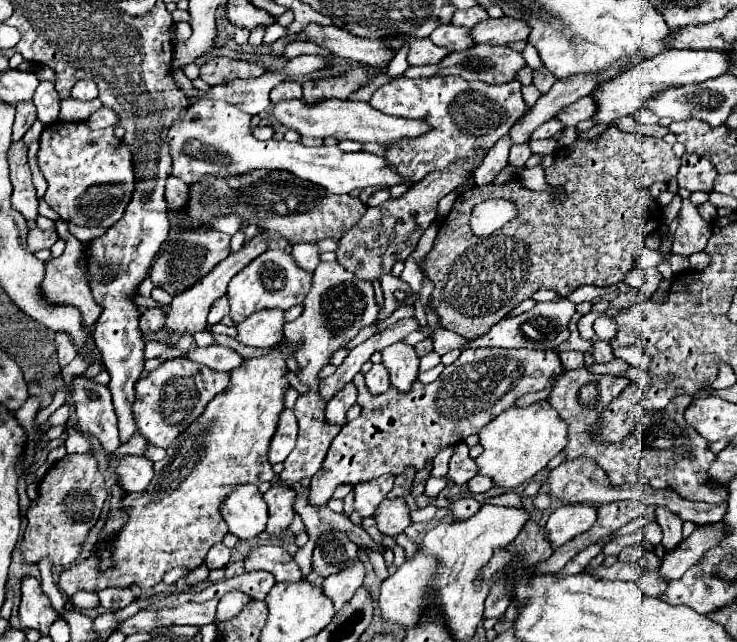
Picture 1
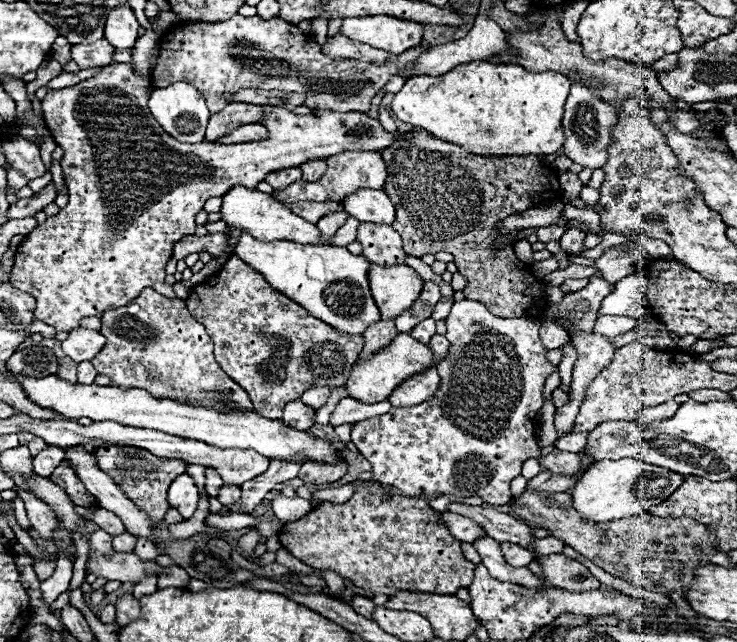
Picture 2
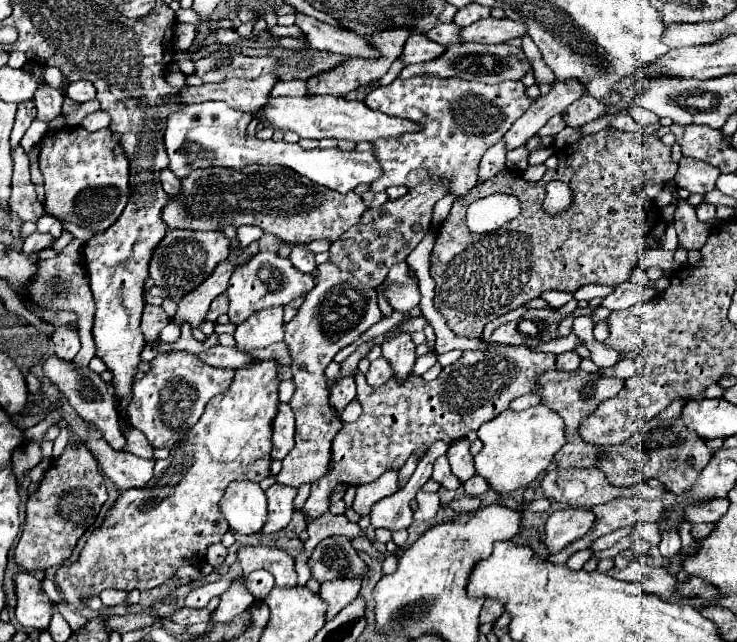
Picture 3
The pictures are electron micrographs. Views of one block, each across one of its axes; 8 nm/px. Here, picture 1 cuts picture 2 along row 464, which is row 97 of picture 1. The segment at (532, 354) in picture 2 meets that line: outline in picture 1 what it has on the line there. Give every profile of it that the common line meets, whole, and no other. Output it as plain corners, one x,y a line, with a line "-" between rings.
400,76
380,86
370,100
372,108
402,118
418,118
432,126
432,130
420,138
390,144
384,158
396,168
398,174
410,178
412,182
418,182
426,174
434,170
446,170
452,162
466,158
474,148
494,146
526,112
526,102
522,100
520,88
522,84
514,80
492,86
484,82
464,82
460,76

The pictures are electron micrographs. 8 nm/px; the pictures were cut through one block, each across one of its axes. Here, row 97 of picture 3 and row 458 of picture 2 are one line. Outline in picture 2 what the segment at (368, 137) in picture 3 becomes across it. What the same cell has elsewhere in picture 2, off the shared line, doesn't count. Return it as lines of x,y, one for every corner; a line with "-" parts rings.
12,376
16,378
24,390
28,392
30,400
36,402
42,408
54,408
60,414
68,418
92,418
96,422
112,420
120,422
124,426
136,426
136,428
150,428
160,430
172,436
200,440
216,448
252,448
260,452
266,458
292,458
294,454
302,452
304,460
324,460
334,462
338,448
324,440
314,438
306,432
300,432
296,428
286,426
282,420
268,420
256,412
218,412
210,408
198,408
190,404
178,404
170,398
154,398
146,390
122,390
116,386
98,386
98,384
70,384
58,376
46,376
46,378
24,378
24,376

